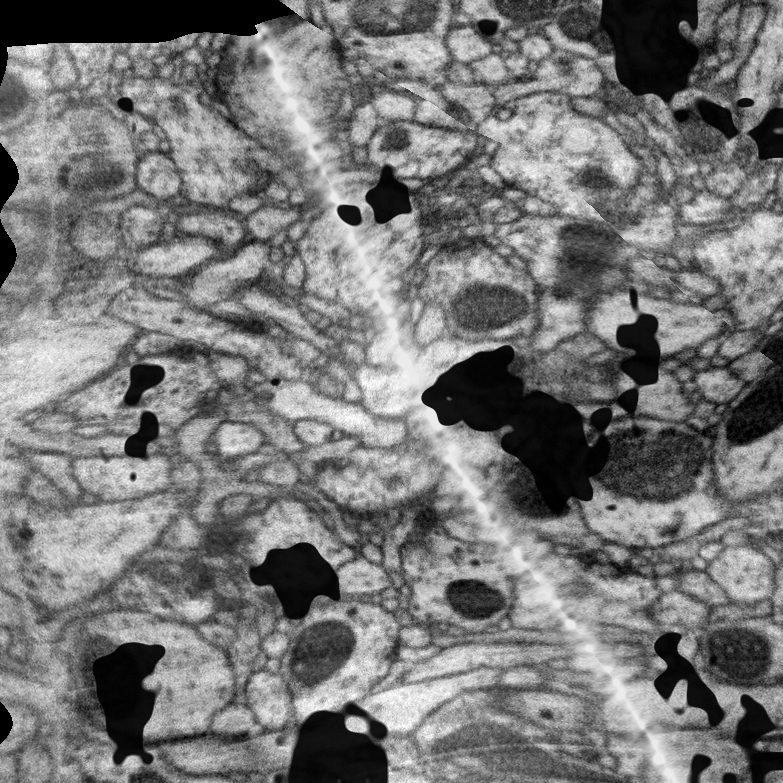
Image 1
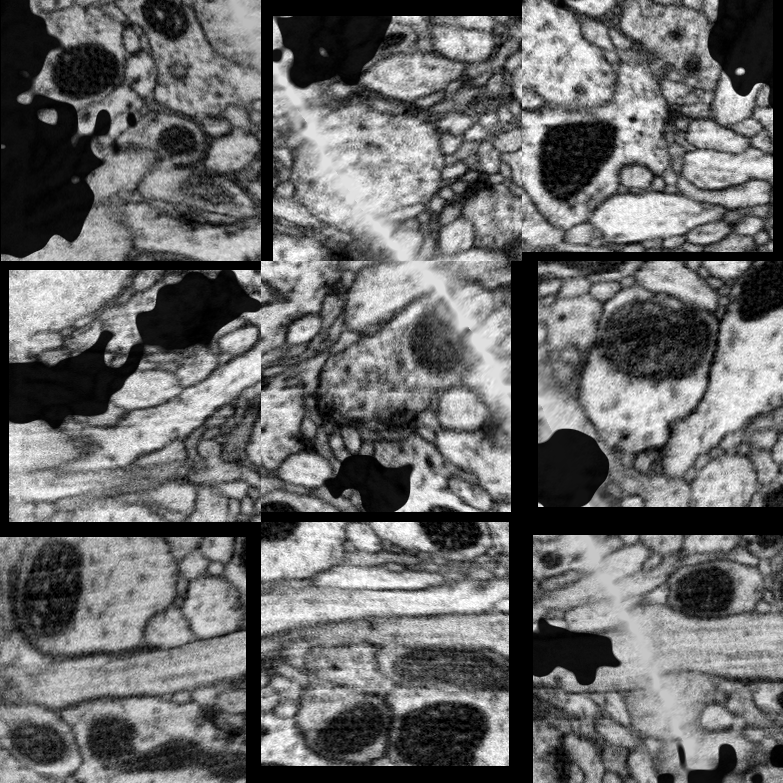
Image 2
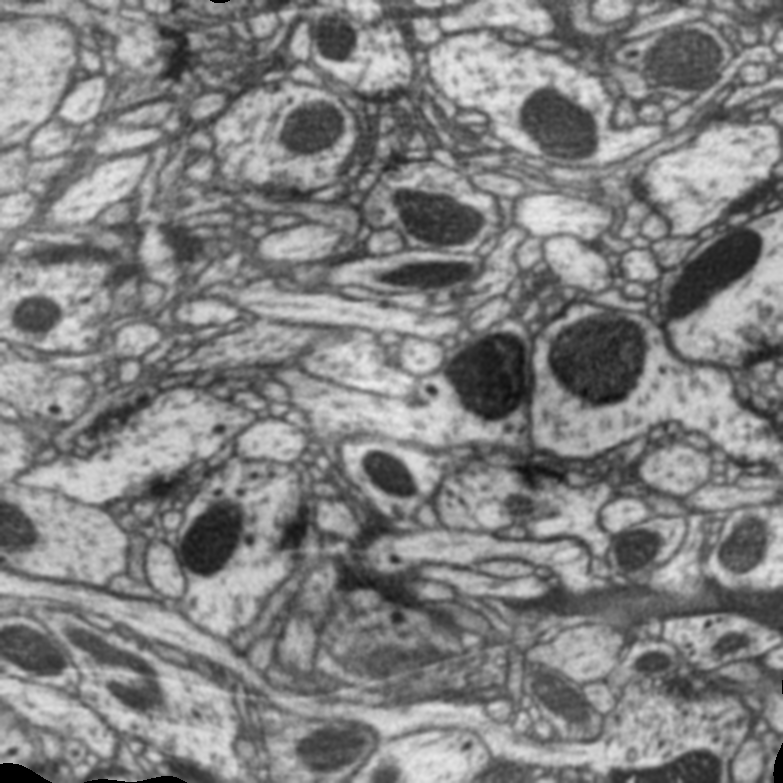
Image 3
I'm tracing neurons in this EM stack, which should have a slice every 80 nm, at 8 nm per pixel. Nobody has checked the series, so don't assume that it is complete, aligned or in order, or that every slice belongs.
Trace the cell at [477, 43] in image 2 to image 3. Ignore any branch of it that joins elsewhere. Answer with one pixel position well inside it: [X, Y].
[364, 8]

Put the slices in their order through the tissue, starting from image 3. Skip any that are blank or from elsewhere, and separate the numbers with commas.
3, 1, 2

